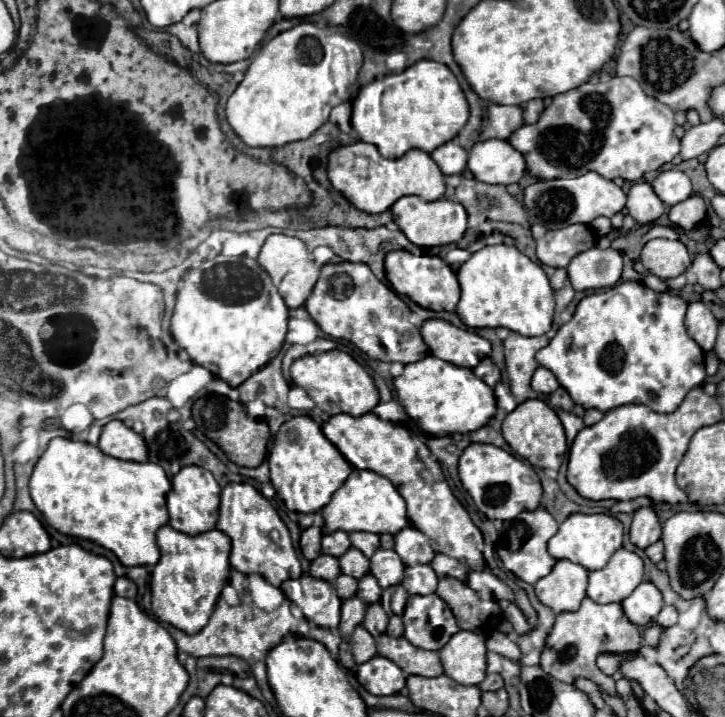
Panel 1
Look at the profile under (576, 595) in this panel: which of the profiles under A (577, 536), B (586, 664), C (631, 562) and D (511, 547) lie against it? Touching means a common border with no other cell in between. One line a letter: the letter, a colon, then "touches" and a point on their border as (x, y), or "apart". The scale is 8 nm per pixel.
A: touches (575, 563)
B: touches (575, 610)
C: touches (586, 584)
D: touches (545, 575)

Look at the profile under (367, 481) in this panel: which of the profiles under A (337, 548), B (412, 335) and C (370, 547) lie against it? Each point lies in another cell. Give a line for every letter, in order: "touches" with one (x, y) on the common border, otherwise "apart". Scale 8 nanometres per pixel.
A: touches (336, 531)
B: apart
C: touches (364, 531)

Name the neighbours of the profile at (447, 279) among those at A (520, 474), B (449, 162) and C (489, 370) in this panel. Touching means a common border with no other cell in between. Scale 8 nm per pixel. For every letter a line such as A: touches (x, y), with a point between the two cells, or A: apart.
A: apart
B: apart
C: apart

